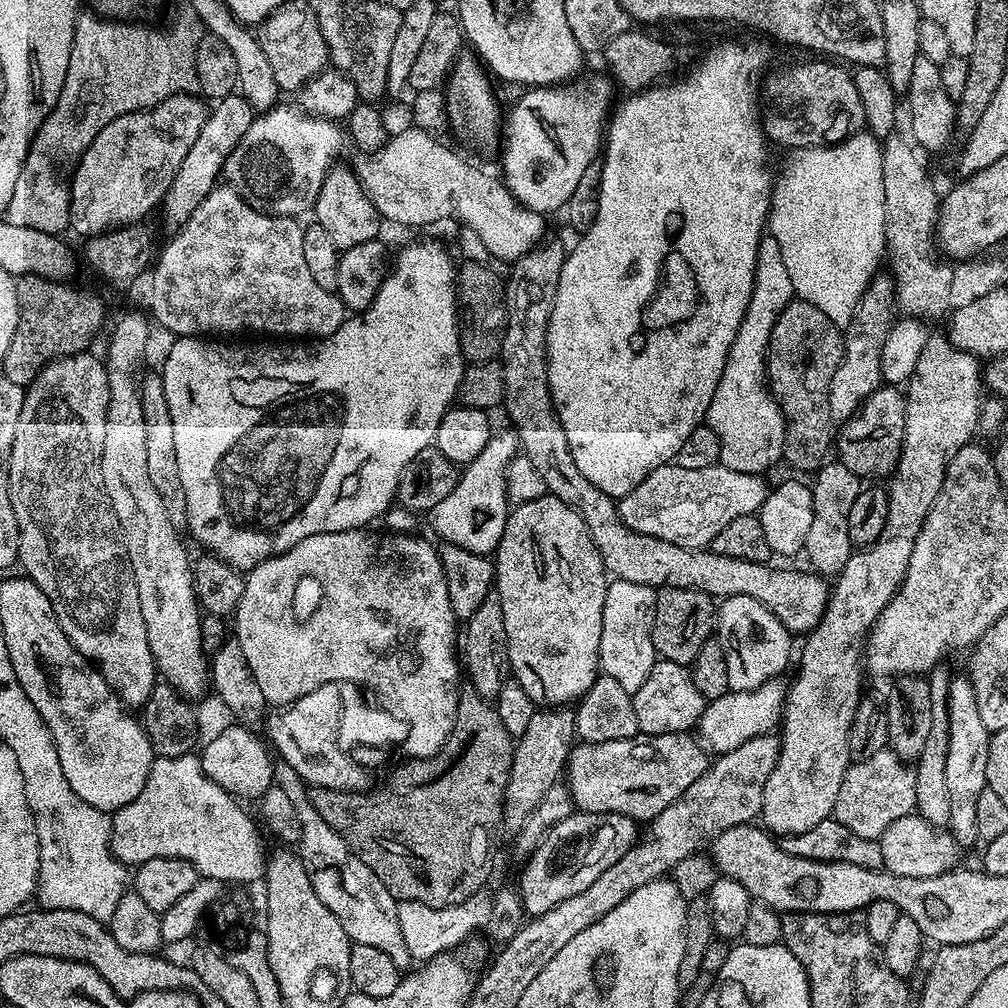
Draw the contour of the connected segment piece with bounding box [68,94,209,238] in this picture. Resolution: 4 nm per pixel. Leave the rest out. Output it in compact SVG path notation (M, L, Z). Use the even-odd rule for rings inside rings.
M181 94L166 98L153 108L114 118L114 122L110 122L110 126L106 126L106 130L102 130L102 134L98 134L98 138L94 138L94 142L90 142L90 146L75 161L76 173L72 180L70 176L68 223L71 231L76 231L83 238L91 238L111 232L114 228L141 223L145 219L143 216L163 201L170 190L170 182L174 182L174 174L178 174L178 166L182 166L182 158L186 158L186 150L194 146L194 138L198 138L198 130L202 130L202 122L209 113L203 103L205 101L199 95Z

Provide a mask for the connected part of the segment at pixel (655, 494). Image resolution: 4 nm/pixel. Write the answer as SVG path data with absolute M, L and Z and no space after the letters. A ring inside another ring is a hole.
M674 462L663 464L642 482L638 482L638 486L630 490L630 494L619 497L620 518L632 532L653 536L662 542L682 548L704 550L711 545L714 538L718 538L718 530L723 530L728 523L734 522L734 518L755 516L759 513L770 491L769 485L764 485L764 479L763 475L751 476L738 470L730 470L721 463L706 470L686 470L686 466L678 466Z

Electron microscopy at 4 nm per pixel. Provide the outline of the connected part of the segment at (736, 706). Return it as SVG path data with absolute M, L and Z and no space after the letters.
M780 678L768 680L749 692L728 691L722 698L707 701L698 725L700 743L709 753L723 754L738 750L738 746L742 746L742 742L750 742L750 738L769 735L784 715L786 684L782 681Z

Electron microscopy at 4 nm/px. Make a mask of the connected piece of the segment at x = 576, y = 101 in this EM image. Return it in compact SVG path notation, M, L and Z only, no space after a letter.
M604 76L594 77L585 88L576 88L573 92L568 86L529 87L525 91L528 93L509 112L507 109L506 123L502 128L502 153L504 152L502 179L506 187L512 191L515 200L525 208L541 214L559 213L570 198L570 194L574 194L582 174L586 174L586 166L590 166L601 155L602 141L606 136L606 117L614 104L613 85L609 77Z

